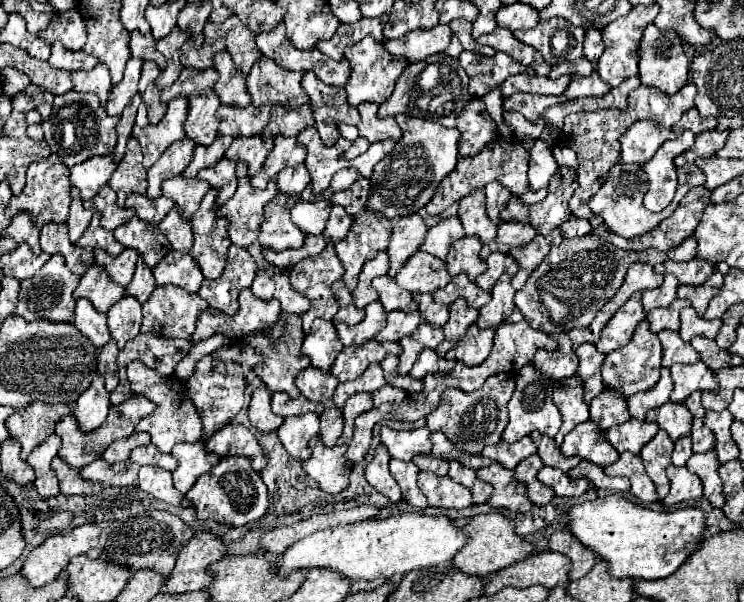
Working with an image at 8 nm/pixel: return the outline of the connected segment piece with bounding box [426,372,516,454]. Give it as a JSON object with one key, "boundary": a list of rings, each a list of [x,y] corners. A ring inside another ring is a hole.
{"boundary":[[[510,372],[494,374],[486,384],[474,392],[462,392],[456,388],[446,388],[442,392],[438,408],[426,418],[430,430],[446,432],[448,440],[468,454],[480,454],[484,446],[498,444],[500,436],[508,424],[508,400],[516,388],[516,378]]]}

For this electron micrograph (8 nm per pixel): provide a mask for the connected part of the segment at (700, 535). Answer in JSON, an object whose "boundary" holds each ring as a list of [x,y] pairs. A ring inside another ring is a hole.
{"boundary":[[[618,494],[572,506],[568,516],[568,530],[584,546],[592,548],[602,560],[606,560],[610,564],[610,574],[616,578],[668,578],[700,548],[708,528],[702,508],[688,506],[680,510],[654,512]]]}

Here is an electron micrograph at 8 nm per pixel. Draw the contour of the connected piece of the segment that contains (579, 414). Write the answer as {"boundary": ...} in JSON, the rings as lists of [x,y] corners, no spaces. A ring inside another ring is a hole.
{"boundary":[[[570,376],[566,380],[560,380],[558,386],[554,388],[554,404],[558,406],[562,414],[562,428],[556,434],[556,444],[560,446],[564,436],[578,424],[590,420],[590,410],[588,404],[584,402],[584,390],[582,390],[582,380],[578,376]]]}

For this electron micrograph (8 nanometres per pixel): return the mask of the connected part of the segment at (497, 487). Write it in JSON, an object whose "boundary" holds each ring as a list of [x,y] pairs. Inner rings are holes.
{"boundary":[[[490,464],[478,470],[478,478],[492,484],[494,492],[488,500],[492,508],[508,508],[512,512],[528,512],[532,502],[526,496],[526,486],[514,480],[514,470],[502,468],[502,464]]]}

